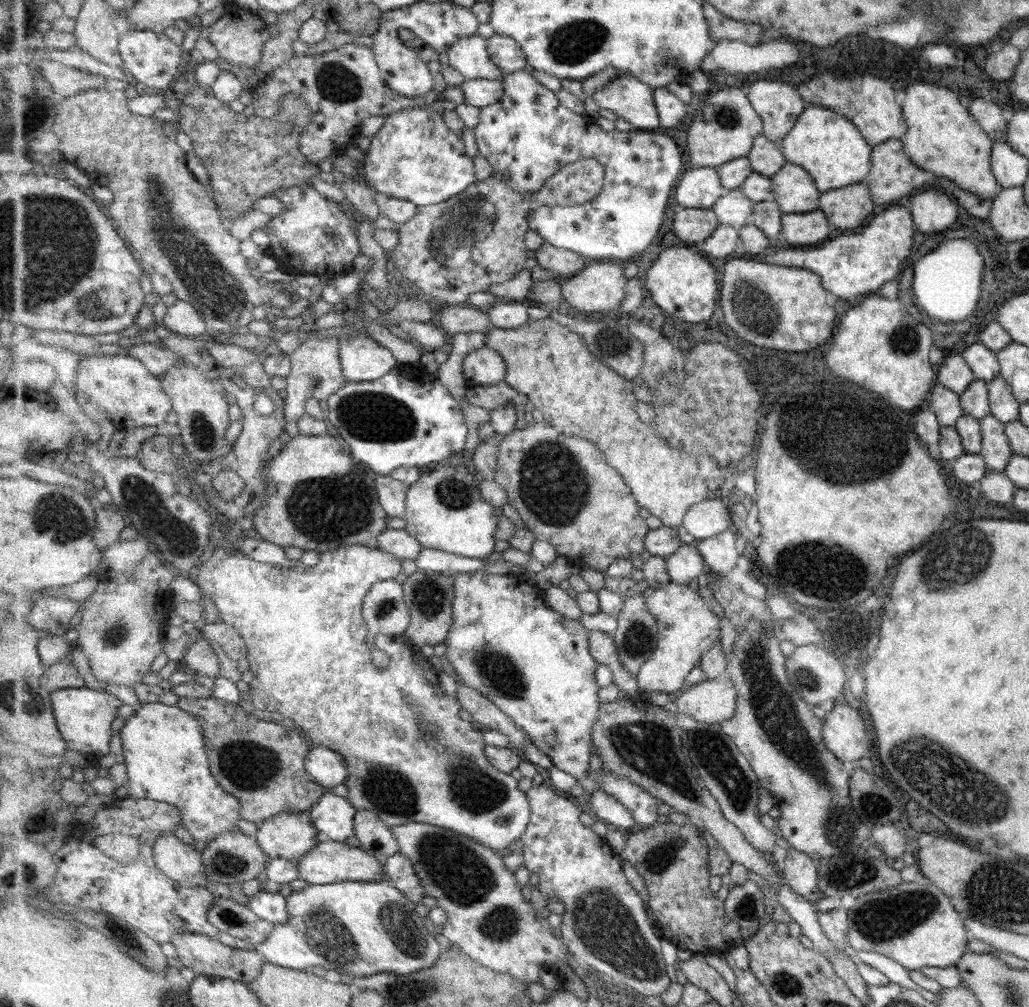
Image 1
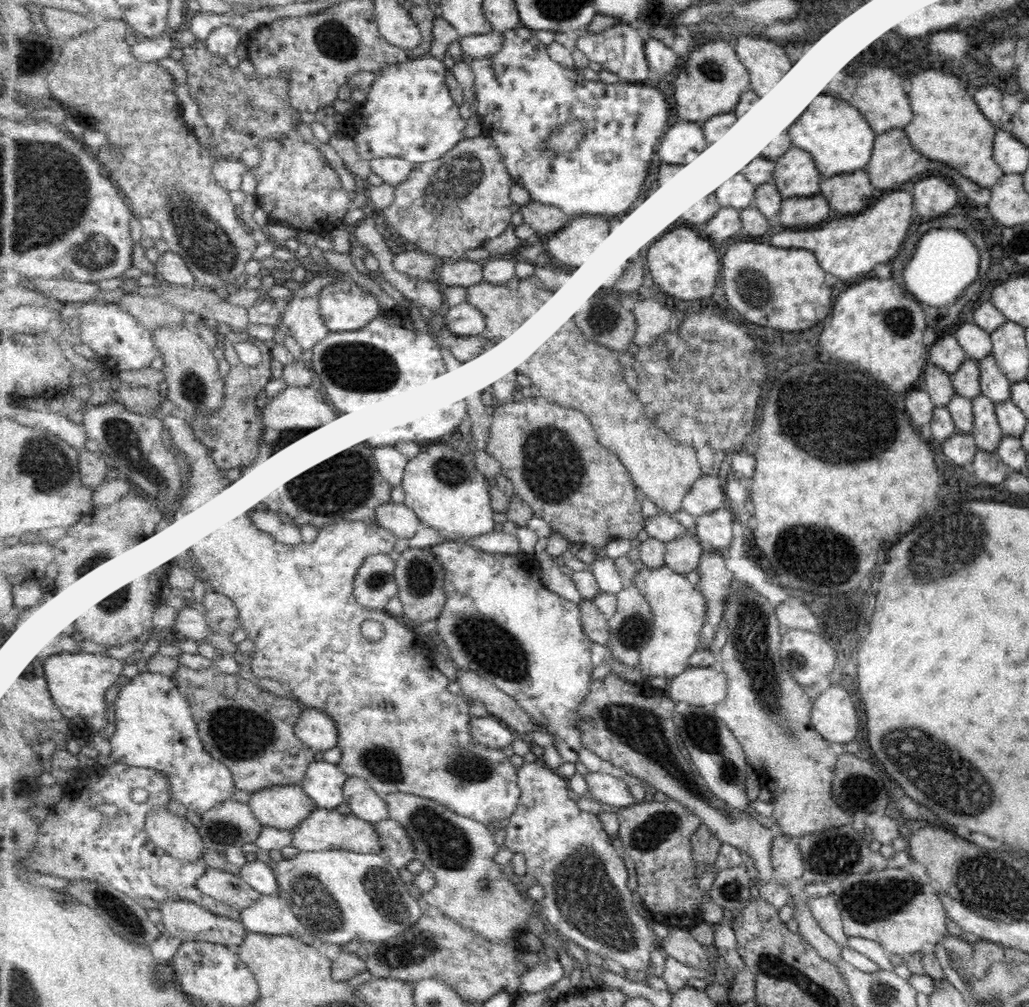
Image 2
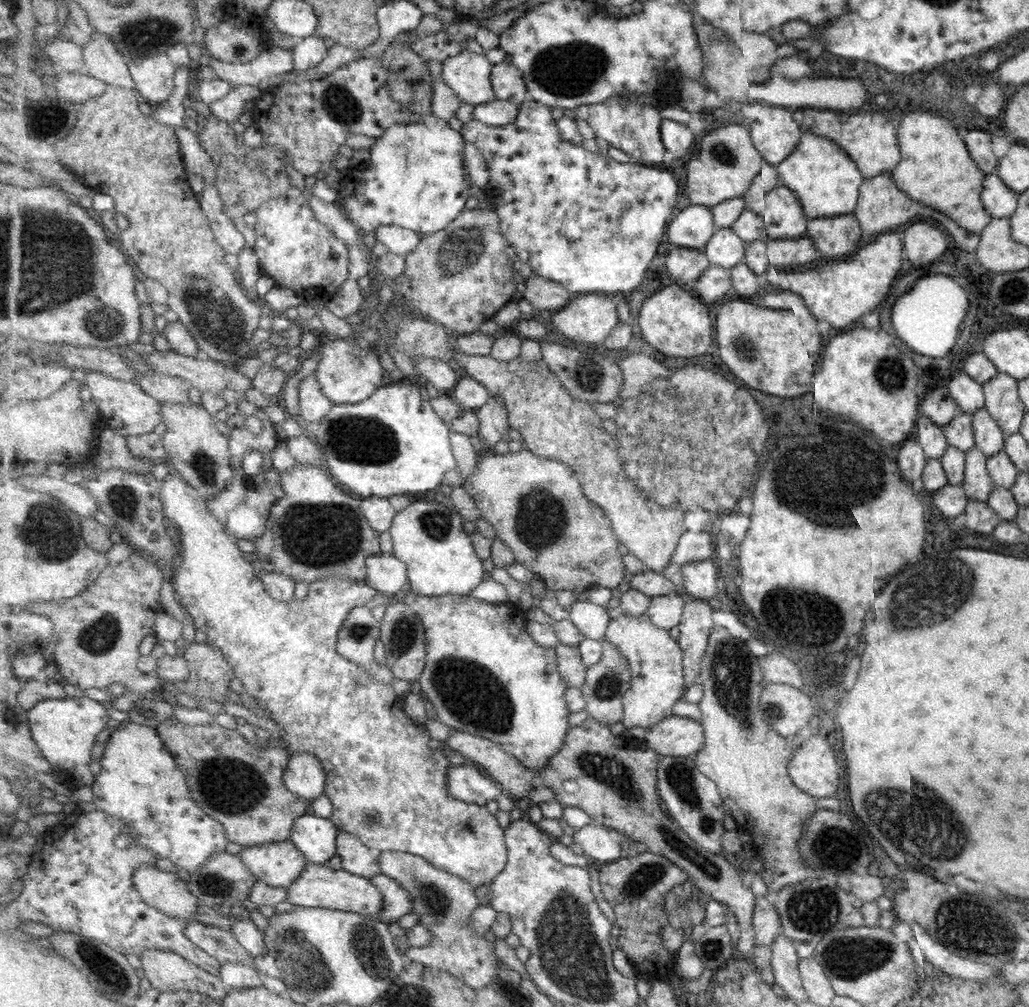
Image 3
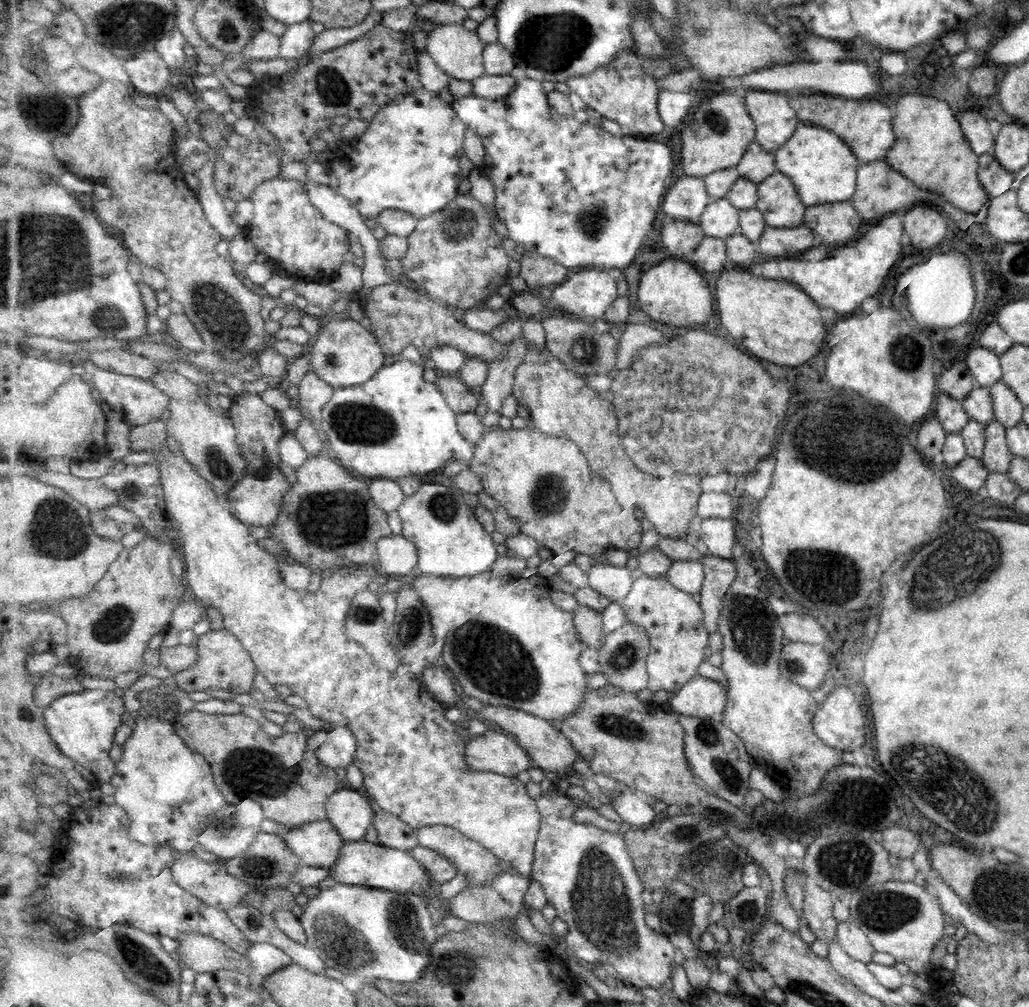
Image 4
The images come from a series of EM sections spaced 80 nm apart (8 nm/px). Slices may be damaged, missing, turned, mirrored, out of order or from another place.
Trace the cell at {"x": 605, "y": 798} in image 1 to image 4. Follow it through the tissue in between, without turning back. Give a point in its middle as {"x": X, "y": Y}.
{"x": 633, "y": 810}

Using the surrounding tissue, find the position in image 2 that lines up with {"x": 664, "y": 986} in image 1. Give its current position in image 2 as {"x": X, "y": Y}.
{"x": 648, "y": 962}

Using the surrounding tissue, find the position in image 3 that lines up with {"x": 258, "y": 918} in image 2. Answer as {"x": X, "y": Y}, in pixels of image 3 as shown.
{"x": 243, "y": 971}

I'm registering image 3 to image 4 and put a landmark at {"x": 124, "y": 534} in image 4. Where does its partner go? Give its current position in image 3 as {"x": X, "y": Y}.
{"x": 114, "y": 543}

